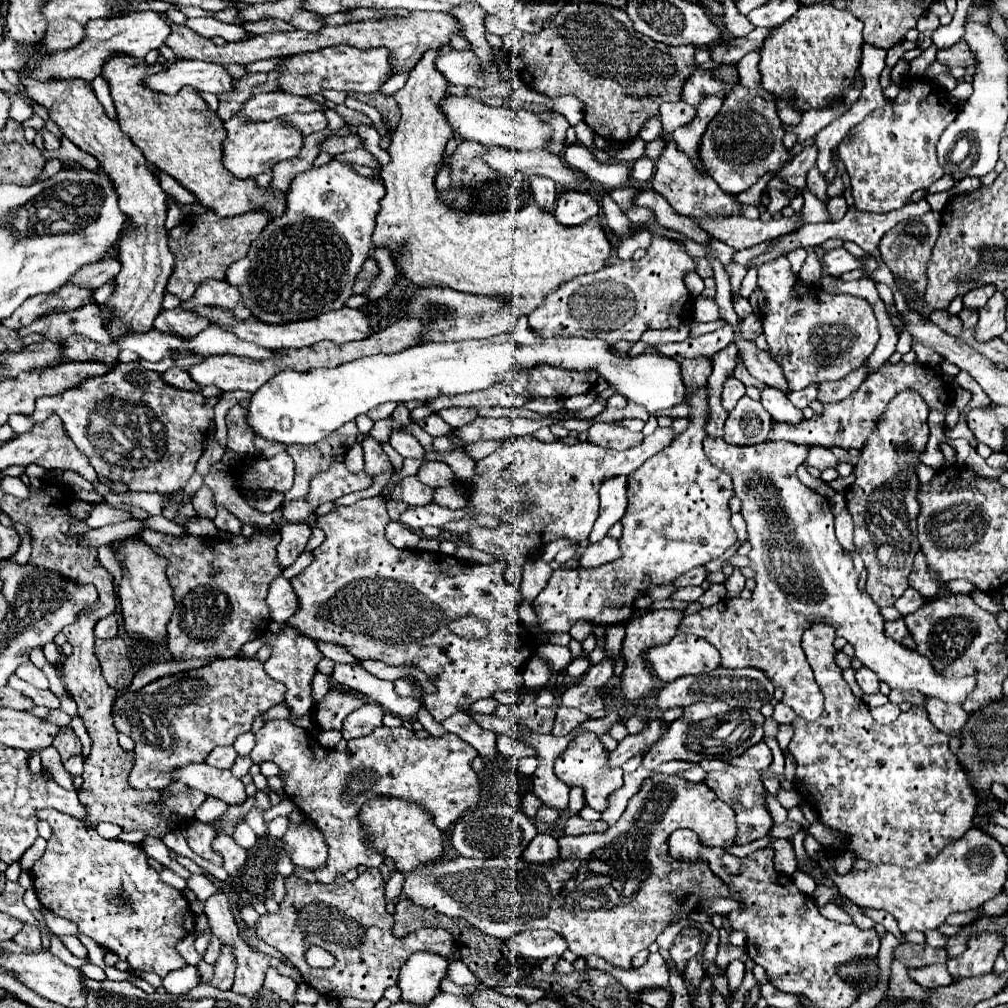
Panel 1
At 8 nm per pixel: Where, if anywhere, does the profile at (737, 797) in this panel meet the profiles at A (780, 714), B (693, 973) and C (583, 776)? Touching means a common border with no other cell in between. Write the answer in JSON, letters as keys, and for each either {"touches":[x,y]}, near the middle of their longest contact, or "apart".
{"A":"apart","B":"apart","C":"apart"}

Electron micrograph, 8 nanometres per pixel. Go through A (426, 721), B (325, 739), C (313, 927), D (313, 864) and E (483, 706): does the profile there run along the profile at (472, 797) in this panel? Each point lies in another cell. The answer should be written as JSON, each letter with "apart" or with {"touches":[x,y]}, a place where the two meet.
{"A":{"touches":[439,735]},"B":{"touches":[322,745]},"C":{"touches":[326,883]},"D":{"touches":[327,848]},"E":"apart"}

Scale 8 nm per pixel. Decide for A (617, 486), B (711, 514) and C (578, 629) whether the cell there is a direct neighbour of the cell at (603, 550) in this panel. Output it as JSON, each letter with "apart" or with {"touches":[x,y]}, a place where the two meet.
{"A":{"touches":[599,541]},"B":{"touches":[609,562]},"C":"apart"}

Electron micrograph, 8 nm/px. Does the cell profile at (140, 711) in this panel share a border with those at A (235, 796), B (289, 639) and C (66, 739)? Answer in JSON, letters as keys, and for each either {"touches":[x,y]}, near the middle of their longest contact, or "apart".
{"A":{"touches":[183,766]},"B":{"touches":[275,680]},"C":"apart"}

